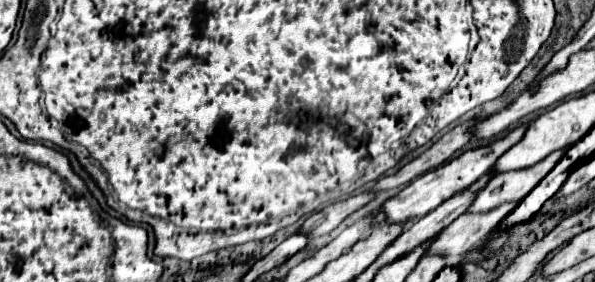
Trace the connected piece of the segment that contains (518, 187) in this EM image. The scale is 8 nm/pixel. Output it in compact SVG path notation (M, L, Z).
M557 151L529 169L491 177L491 181L475 195L475 201L469 205L465 213L489 213L505 201L521 201L523 197L527 197L527 193L531 193L531 189L539 185L539 181L557 165L557 161L563 155L565 151Z

